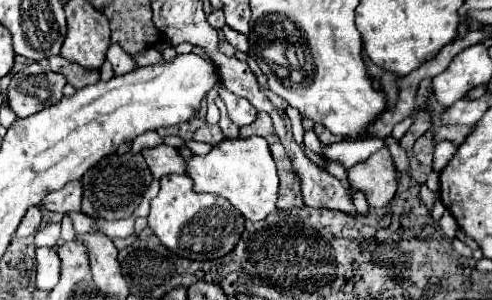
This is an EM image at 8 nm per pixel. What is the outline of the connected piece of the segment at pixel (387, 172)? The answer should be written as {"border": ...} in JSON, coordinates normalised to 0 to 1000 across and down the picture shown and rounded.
{"border":[[[789,493],[768,500],[756,527],[707,560],[707,607],[724,640],[740,640],[756,693],[780,693],[805,647],[809,573]]]}

